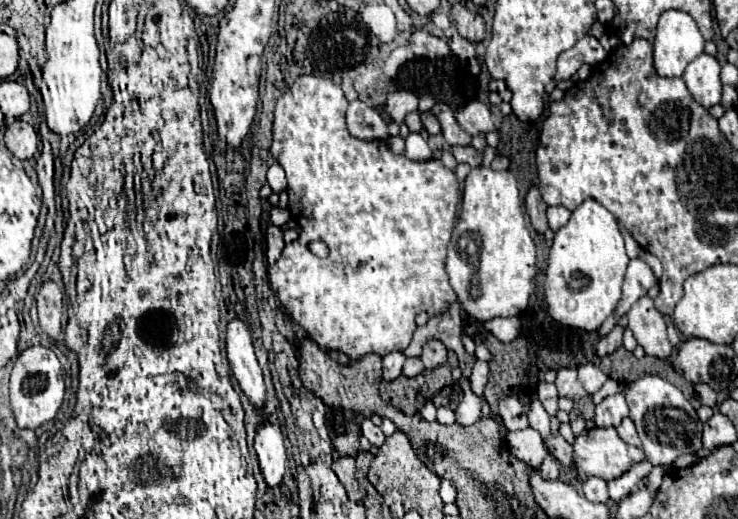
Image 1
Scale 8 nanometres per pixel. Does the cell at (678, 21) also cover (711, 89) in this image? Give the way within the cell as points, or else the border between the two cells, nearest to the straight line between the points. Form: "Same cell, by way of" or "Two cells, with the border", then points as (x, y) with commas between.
Two cells, with the border (682, 77), (685, 68), (695, 58), (697, 58), (699, 54), (702, 54), (704, 52)

